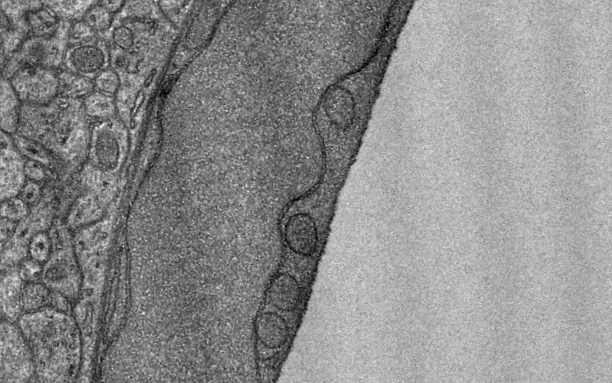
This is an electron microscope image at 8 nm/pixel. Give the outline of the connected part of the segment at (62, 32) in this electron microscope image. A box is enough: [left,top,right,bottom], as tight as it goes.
[19,19,71,70]

